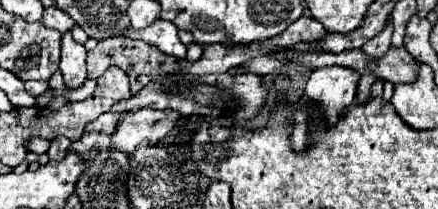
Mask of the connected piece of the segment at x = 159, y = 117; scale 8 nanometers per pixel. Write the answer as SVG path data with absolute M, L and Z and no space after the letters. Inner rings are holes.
M143 107L139 111L129 111L121 117L115 133L111 135L111 149L133 153L141 141L147 141L149 145L155 145L163 135L171 131L171 127L177 121L175 111L155 111L149 107ZM157 121L167 121L167 125L157 125Z

